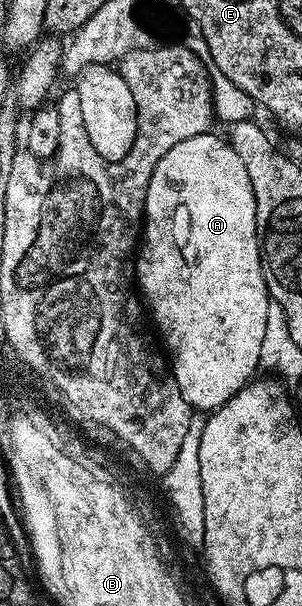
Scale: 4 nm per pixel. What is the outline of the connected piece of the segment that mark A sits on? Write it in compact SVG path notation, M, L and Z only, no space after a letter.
M217 132L191 136L191 140L182 140L179 144L175 144L175 148L171 148L171 152L167 152L167 156L163 156L163 160L159 160L159 164L155 164L151 184L147 184L143 233L139 239L139 253L135 258L135 282L139 287L140 297L147 307L148 317L151 322L153 317L154 324L161 326L161 338L165 341L164 349L171 359L173 379L179 384L179 392L183 392L183 400L187 400L187 404L194 411L217 410L223 404L227 404L231 396L235 396L254 381L258 373L256 370L261 366L261 353L267 336L267 304L271 299L261 267L261 241L257 239L255 220L255 192L251 192L251 180L247 177L247 168L243 168L243 160L239 160L233 145L222 135L220 138Z

